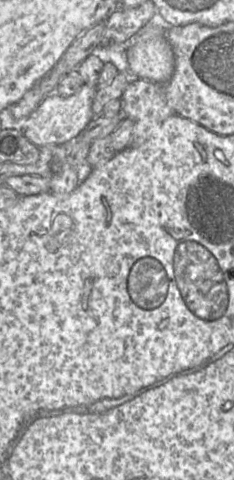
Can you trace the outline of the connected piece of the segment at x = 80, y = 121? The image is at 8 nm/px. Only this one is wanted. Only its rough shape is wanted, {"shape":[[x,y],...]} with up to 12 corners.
{"shape":[[96,86],[52,93],[22,122],[37,147],[77,137],[94,118]]}

